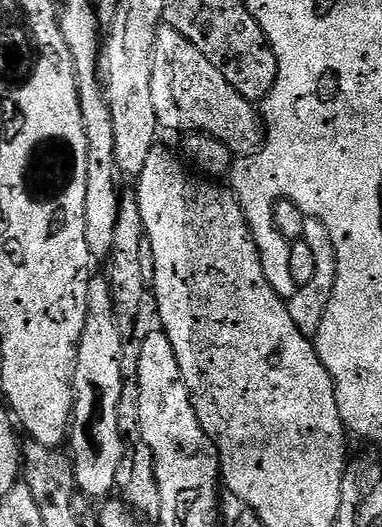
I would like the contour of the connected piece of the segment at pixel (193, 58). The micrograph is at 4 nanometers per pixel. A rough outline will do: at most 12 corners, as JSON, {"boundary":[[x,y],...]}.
{"boundary":[[172,26],[152,57],[156,121],[256,153],[257,107]]}

